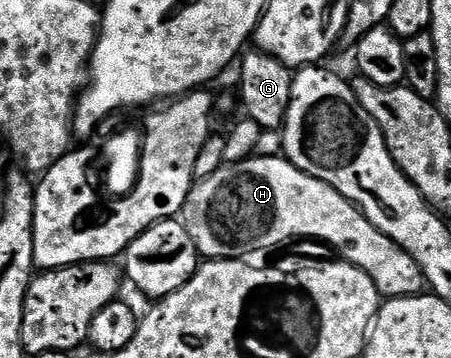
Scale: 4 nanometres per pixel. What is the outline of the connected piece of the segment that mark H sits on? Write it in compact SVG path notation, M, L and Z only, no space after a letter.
M254 156L252 158L245 158L242 162L231 162L220 166L215 172L211 172L211 176L194 181L191 192L185 201L185 207L181 209L179 218L180 221L185 223L185 227L191 236L191 240L195 240L195 248L197 249L198 255L205 260L241 256L244 255L241 254L244 250L265 250L268 246L277 246L280 242L291 241L292 238L318 238L319 241L326 242L329 246L334 246L334 248L341 253L338 255L340 255L344 261L349 262L352 266L357 266L363 272L367 272L367 276L371 276L371 280L375 280L375 288L381 293L382 299L410 298L413 294L422 293L427 286L423 272L419 268L419 264L415 264L415 260L411 260L411 256L407 252L403 252L403 248L399 248L395 244L395 240L391 240L383 232L379 232L379 228L375 228L375 224L368 222L364 214L362 214L352 202L348 202L348 200L346 200L339 192L335 192L335 188L331 188L323 180L319 180L315 176L311 176L299 168L295 168L293 163L284 156Z

